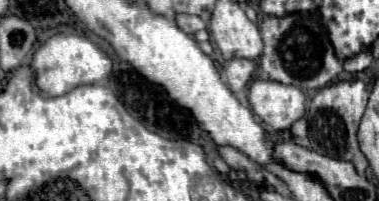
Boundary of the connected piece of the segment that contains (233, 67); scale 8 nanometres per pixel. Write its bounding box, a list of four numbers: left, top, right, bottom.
[225,59,255,91]

